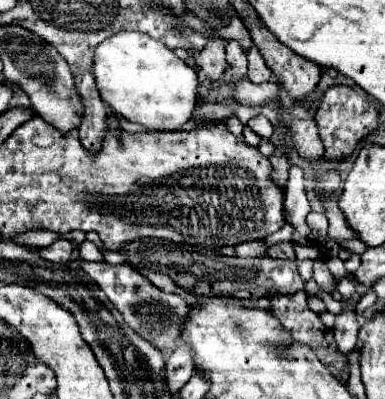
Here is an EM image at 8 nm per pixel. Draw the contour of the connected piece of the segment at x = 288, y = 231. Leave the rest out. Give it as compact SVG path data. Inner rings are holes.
M286 223L278 232L268 235L265 238L268 247L283 241L292 241L294 235L294 228L289 223Z

